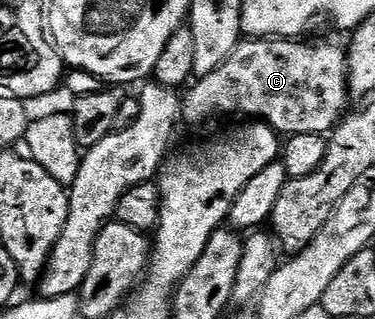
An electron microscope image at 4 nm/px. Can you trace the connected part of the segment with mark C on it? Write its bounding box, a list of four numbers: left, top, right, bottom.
[181,38,348,136]

